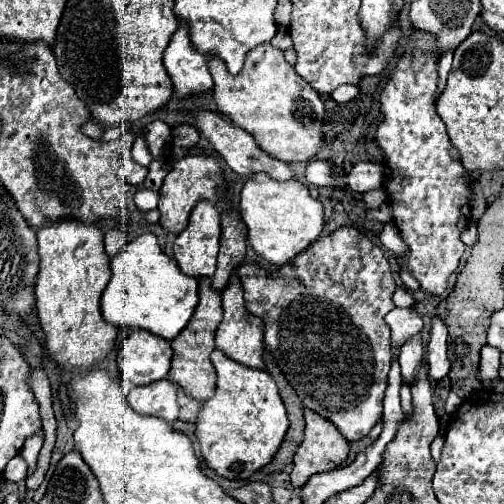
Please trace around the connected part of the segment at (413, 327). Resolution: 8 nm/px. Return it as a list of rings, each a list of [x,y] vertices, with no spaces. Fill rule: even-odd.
[[[392,309],[386,315],[386,321],[392,329],[392,345],[402,347],[410,335],[422,331],[422,317],[416,309]]]

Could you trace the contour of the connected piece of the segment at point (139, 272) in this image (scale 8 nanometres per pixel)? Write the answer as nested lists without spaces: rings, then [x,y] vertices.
[[[144,233],[128,243],[112,259],[110,269],[112,279],[100,301],[104,321],[118,327],[144,329],[166,341],[172,341],[186,327],[198,305],[198,279],[180,273],[176,261],[160,249],[154,233]]]

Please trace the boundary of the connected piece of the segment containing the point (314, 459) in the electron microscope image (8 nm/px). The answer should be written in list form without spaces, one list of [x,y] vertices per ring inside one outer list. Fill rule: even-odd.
[[[304,409],[304,419],[304,441],[300,451],[296,451],[294,469],[290,473],[290,481],[296,489],[304,487],[312,475],[340,467],[350,453],[348,441],[340,437],[338,429],[330,421],[316,417],[310,409]]]

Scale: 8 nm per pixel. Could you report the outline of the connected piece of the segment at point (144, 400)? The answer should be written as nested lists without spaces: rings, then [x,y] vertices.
[[[168,379],[156,381],[154,385],[130,387],[128,391],[130,407],[140,415],[160,417],[168,423],[178,419],[178,403],[176,403],[176,385]]]

